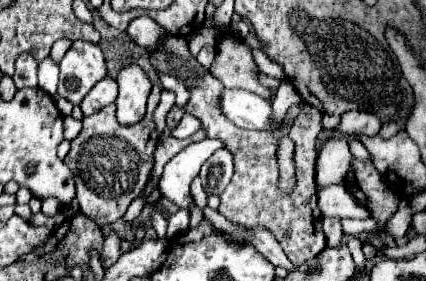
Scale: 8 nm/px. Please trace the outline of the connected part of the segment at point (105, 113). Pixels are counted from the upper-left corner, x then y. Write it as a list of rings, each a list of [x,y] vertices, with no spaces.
[[[154,86],[148,96],[148,108],[144,118],[134,126],[122,126],[116,120],[114,104],[84,118],[80,134],[72,140],[72,148],[64,158],[64,164],[74,172],[76,198],[80,212],[90,216],[98,226],[110,224],[124,216],[126,208],[138,198],[148,182],[148,174],[154,164],[154,148],[158,132],[152,124],[152,112],[160,100],[160,88]]]

